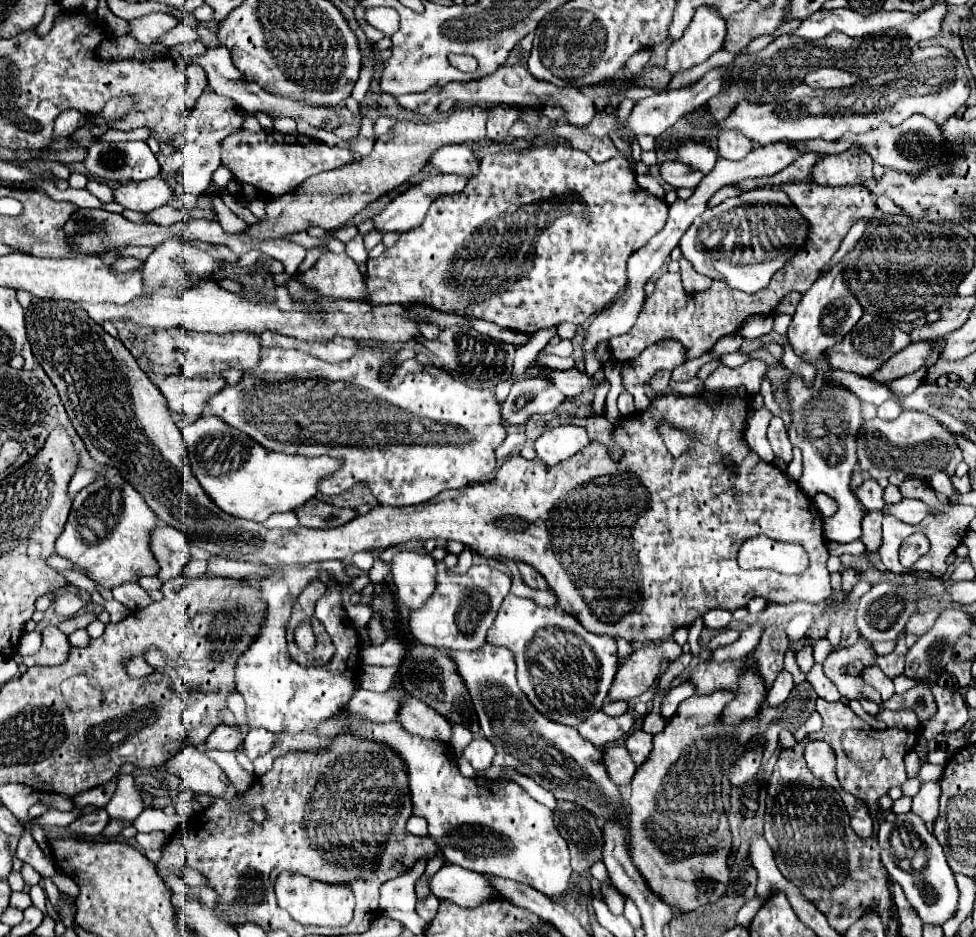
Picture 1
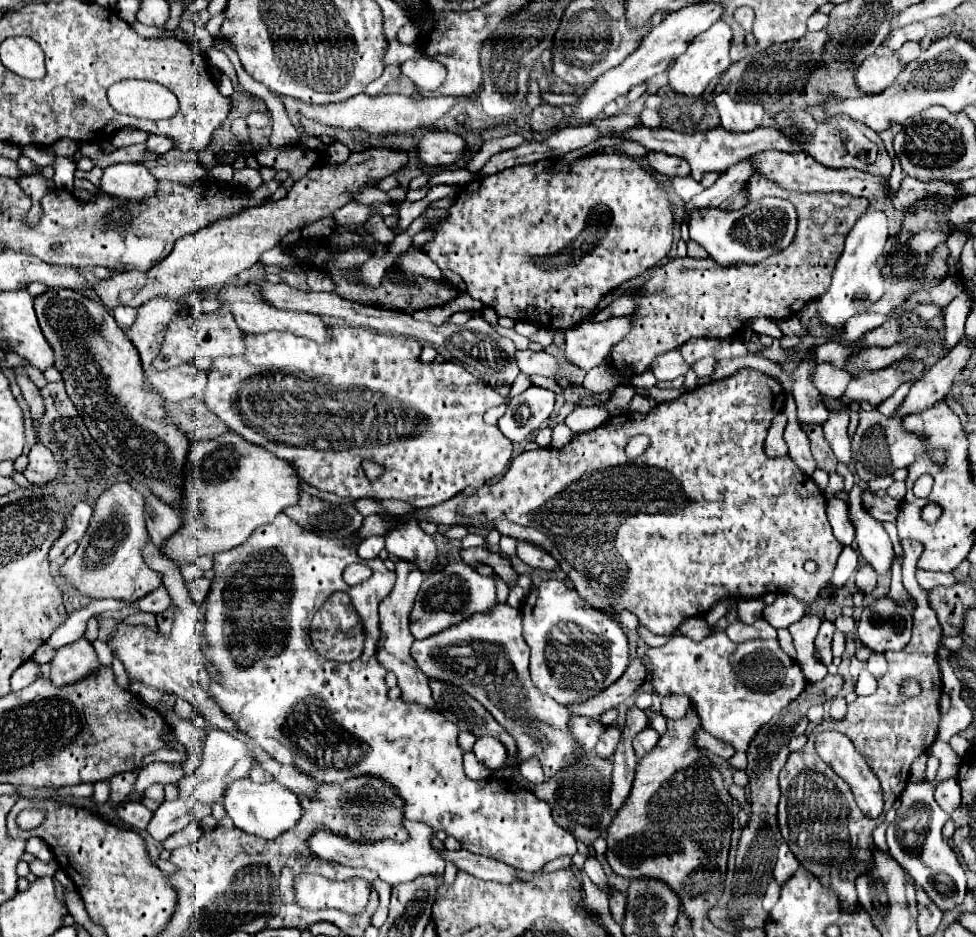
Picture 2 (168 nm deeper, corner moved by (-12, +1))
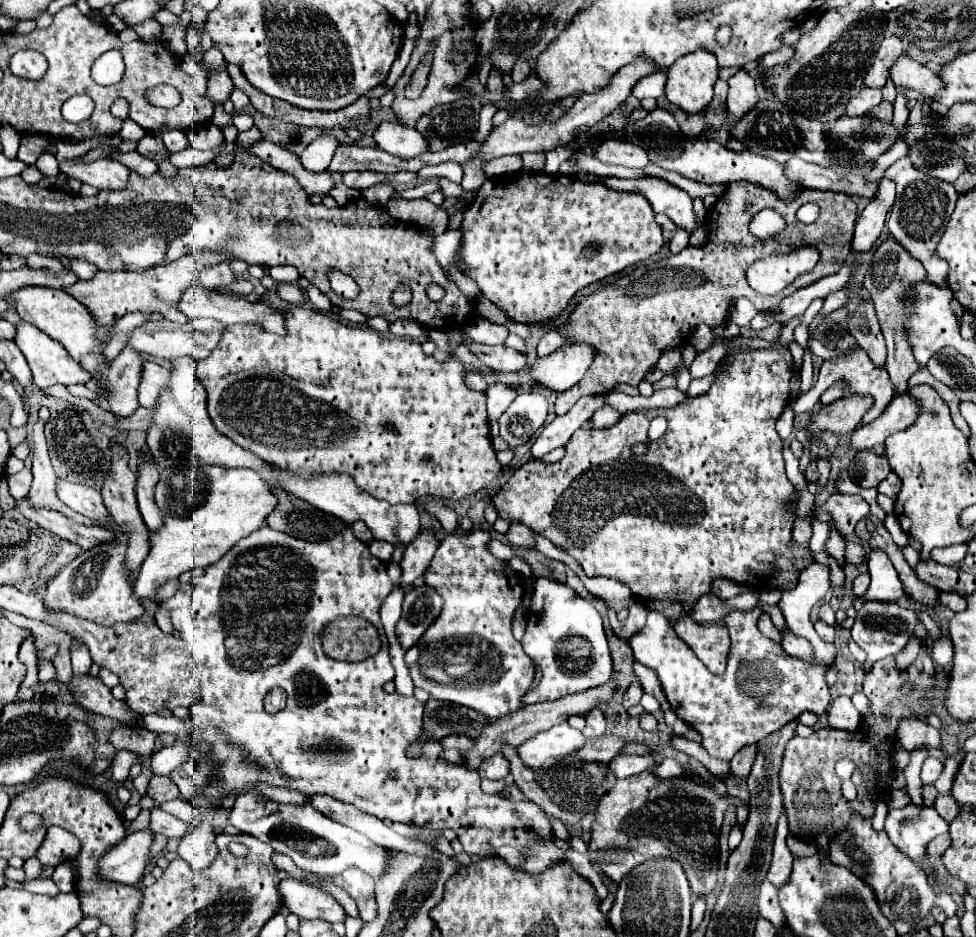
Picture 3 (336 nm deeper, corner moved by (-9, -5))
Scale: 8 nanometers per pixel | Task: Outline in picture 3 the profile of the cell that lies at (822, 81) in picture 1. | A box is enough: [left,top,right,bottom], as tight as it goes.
[890,56,942,106]

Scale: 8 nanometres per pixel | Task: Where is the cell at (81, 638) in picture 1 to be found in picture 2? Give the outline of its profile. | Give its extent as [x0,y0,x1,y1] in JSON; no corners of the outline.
[93,640,113,664]

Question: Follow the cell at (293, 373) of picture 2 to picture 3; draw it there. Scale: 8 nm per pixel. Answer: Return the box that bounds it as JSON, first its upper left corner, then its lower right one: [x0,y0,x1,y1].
[198,306,500,504]

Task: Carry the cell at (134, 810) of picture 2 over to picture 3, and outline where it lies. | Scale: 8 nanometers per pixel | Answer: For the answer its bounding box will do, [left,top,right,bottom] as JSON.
[150,808,190,840]

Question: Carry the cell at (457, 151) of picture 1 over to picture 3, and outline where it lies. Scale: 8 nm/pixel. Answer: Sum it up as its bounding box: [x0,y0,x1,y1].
[372,122,428,160]

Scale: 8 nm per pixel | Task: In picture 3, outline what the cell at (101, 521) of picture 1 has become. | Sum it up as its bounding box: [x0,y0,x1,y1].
[44,540,144,626]

